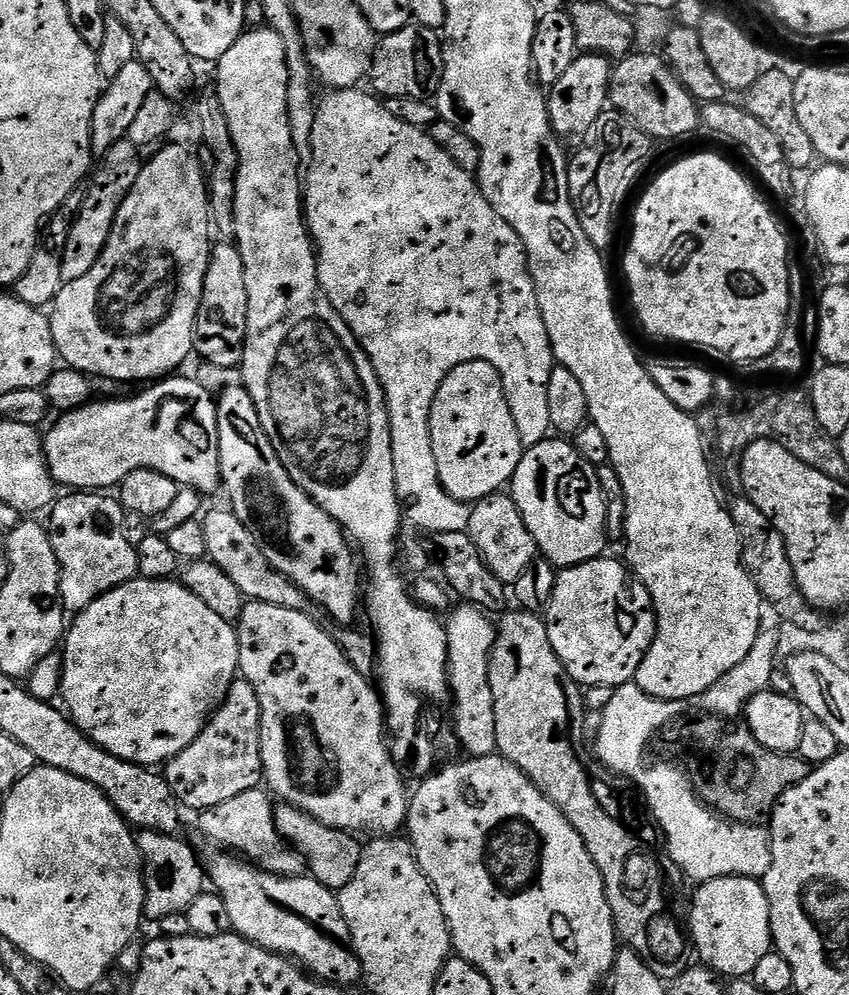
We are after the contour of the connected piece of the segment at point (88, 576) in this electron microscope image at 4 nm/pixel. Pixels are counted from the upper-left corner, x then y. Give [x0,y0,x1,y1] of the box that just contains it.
[46,490,138,614]

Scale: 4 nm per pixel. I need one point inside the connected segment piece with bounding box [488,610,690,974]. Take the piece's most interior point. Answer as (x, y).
(539, 711)

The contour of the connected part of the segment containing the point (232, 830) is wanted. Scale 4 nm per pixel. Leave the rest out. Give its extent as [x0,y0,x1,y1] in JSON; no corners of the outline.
[199,787,306,876]

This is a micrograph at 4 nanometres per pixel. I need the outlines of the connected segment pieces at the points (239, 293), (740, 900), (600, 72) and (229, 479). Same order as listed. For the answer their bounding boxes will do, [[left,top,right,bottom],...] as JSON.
[[194,243,248,369],[686,876,773,978],[546,54,612,145],[216,383,362,625]]

